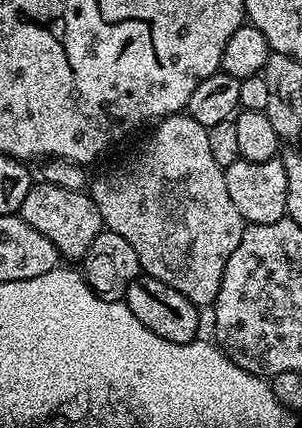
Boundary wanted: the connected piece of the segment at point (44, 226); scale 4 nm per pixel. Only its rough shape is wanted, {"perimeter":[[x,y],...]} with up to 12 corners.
{"perimeter":[[32,184],[18,216],[82,259],[104,228],[95,200]]}

